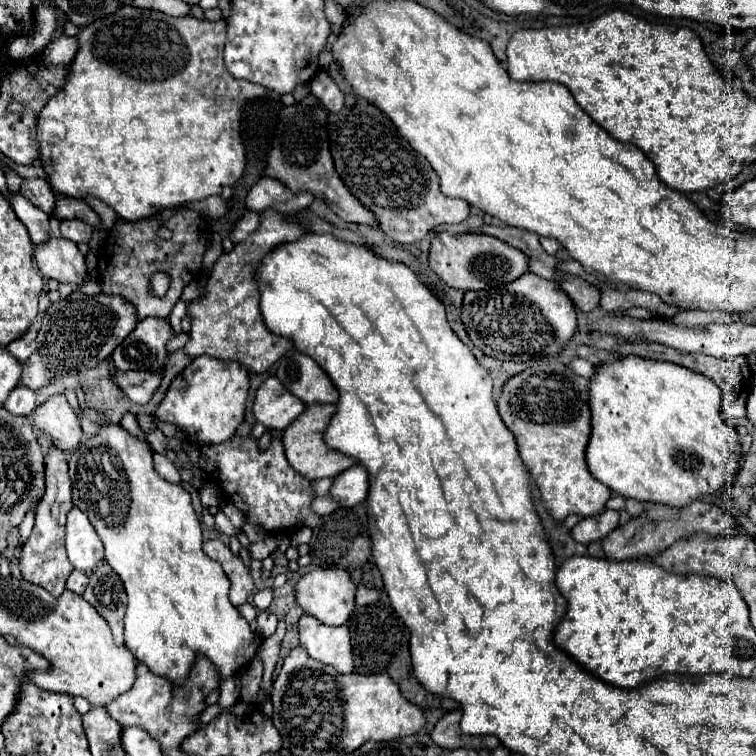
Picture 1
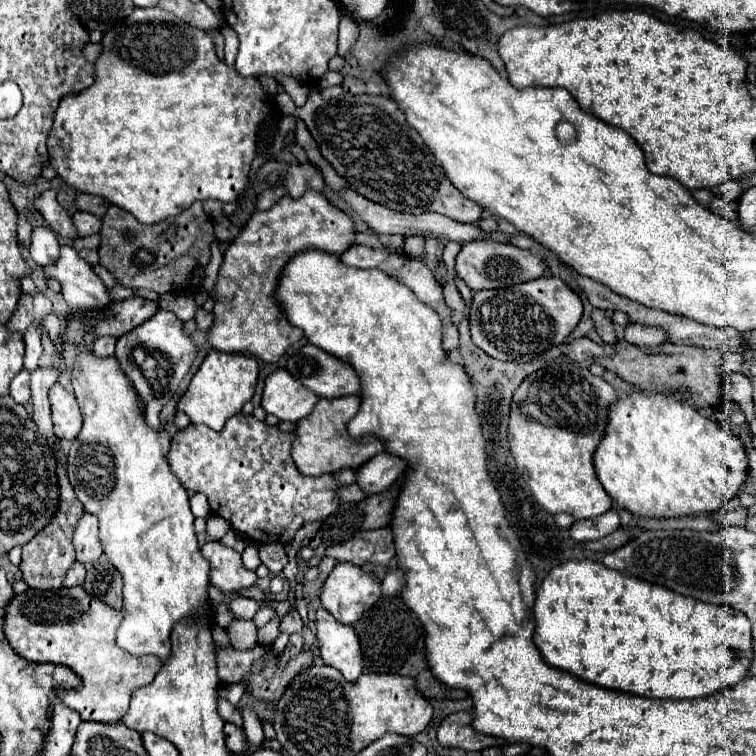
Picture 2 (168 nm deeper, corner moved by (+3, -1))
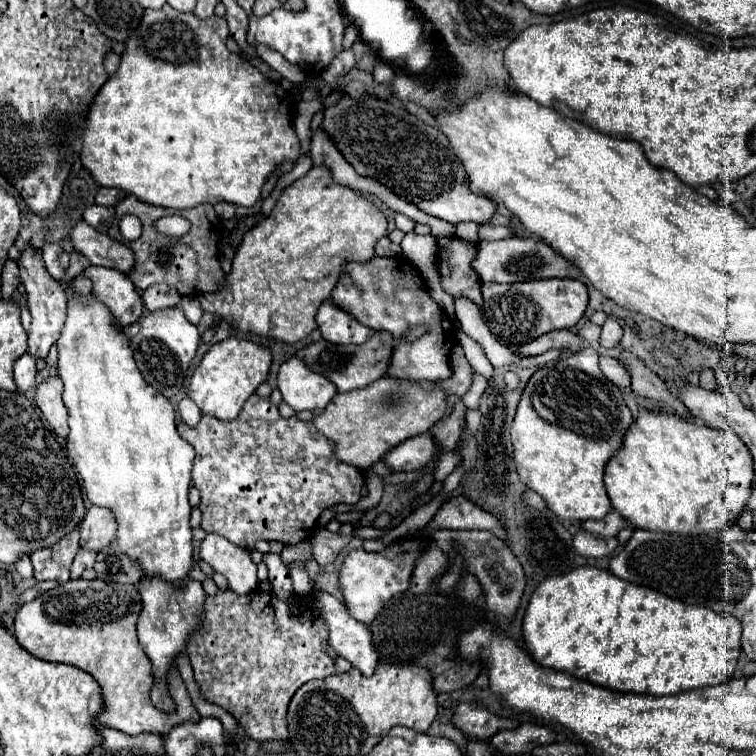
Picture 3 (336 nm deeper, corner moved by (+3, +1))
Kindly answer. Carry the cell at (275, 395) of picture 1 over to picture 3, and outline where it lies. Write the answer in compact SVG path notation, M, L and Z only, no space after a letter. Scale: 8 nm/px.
M291 357L281 365L277 387L283 393L283 401L295 411L321 411L337 393L337 387L331 381L313 373L299 357Z

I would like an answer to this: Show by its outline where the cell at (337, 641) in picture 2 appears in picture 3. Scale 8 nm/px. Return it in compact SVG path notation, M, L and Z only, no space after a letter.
M321 591L315 593L315 597L323 609L323 617L329 623L331 647L363 675L373 675L379 663L379 653L373 647L369 627L349 617L345 601Z

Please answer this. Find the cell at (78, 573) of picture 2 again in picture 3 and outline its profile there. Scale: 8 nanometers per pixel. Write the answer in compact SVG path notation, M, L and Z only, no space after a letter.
M79 549L77 555L75 555L75 561L73 561L73 567L71 567L71 579L79 579L85 569L93 567L95 565L95 557L97 557L95 551Z

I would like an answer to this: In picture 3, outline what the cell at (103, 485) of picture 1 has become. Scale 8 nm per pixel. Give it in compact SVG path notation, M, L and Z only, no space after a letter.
M77 275L69 281L75 295L67 301L67 319L59 339L55 341L59 351L59 377L65 383L63 403L69 411L69 435L67 451L73 459L79 475L83 477L83 489L93 505L113 509L117 515L117 545L141 565L149 577L161 577L167 583L181 583L193 565L191 549L191 505L187 499L191 485L191 465L195 451L179 437L175 427L175 409L171 401L155 393L133 359L133 347L123 327L113 325L113 313L93 295L93 283L89 277Z

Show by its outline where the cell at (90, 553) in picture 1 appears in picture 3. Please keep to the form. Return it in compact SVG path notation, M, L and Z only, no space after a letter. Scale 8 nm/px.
M93 505L81 523L81 547L103 551L115 541L115 531L117 519L113 511Z

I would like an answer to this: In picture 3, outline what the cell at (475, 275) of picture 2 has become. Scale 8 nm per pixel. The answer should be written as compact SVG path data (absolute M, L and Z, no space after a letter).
M509 237L499 241L481 241L477 257L473 261L473 269L479 273L483 283L519 283L519 281L533 281L533 279L547 279L547 277L569 277L571 267L575 263L565 259L545 241L523 239L523 237Z

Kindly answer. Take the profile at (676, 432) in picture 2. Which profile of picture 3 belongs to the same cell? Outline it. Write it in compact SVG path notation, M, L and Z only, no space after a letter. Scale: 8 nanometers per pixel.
M641 411L637 421L629 427L623 449L605 467L605 487L615 511L621 513L633 527L679 533L687 537L695 535L723 535L723 531L737 523L741 511L747 505L755 483L753 457L745 443L733 431L701 427L693 421L685 421L677 415L663 415L653 411Z

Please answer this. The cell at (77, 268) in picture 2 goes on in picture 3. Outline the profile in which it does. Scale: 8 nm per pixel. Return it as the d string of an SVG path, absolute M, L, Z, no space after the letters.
M89 267L83 271L93 281L93 293L101 303L105 303L119 325L131 325L137 321L143 311L143 299L139 289L133 285L129 275L123 275L115 269L105 267Z

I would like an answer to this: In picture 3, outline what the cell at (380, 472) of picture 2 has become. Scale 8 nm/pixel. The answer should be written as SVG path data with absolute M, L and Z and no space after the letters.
M427 431L391 449L383 461L391 467L391 471L415 471L431 463L437 455L437 449L439 445L435 437Z

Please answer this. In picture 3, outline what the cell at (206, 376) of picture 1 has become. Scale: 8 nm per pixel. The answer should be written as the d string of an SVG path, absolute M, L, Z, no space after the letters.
M227 337L211 345L211 349L203 355L193 373L189 397L199 405L203 413L209 413L221 421L231 421L239 415L243 403L253 395L253 391L267 379L269 367L271 351L267 347L249 339Z

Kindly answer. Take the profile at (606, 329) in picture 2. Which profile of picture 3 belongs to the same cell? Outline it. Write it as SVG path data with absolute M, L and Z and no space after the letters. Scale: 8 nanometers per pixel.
M623 353L621 359L631 367L631 379L633 379L631 389L633 389L633 393L661 401L663 405L671 407L679 417L693 419L693 415L687 411L687 407L677 397L671 395L665 381L659 375L655 375L639 357L635 357L633 353Z

